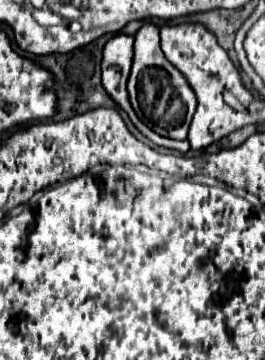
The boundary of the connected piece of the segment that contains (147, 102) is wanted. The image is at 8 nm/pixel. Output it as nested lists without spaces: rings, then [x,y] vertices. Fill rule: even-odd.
[[[144,23],[134,37],[134,63],[128,79],[128,95],[136,115],[158,135],[186,139],[192,115],[196,111],[196,95],[190,89],[190,83],[164,57],[160,49],[160,29],[154,23]]]

